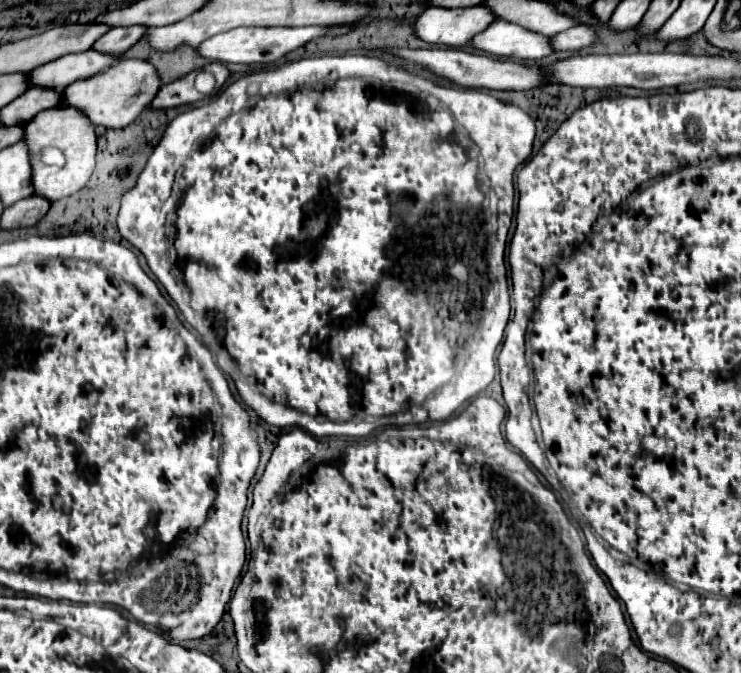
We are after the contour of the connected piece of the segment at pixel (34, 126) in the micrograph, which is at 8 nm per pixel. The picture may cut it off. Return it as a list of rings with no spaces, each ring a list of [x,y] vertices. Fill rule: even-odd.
[[[54,107],[48,111],[42,111],[34,119],[30,119],[24,125],[24,137],[28,145],[28,155],[30,155],[30,165],[32,165],[32,185],[34,185],[34,195],[52,201],[64,199],[76,191],[80,191],[94,169],[94,155],[96,155],[96,133],[94,125],[90,121],[76,113],[72,107]],[[44,147],[56,147],[66,155],[66,165],[62,169],[58,167],[46,167],[38,161],[38,151]]]

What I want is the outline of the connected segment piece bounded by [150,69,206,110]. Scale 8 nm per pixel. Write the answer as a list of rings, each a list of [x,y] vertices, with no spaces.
[[[196,69],[168,85],[163,85],[150,103],[150,109],[170,109],[202,101],[206,95],[194,87],[194,79],[202,69]]]

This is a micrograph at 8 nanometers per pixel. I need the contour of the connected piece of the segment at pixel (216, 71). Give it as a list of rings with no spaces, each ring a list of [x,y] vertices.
[[[216,61],[210,63],[210,65],[206,65],[204,71],[210,71],[216,77],[216,89],[220,89],[224,85],[224,81],[228,79],[228,75],[230,75],[230,71],[222,63],[216,63]]]

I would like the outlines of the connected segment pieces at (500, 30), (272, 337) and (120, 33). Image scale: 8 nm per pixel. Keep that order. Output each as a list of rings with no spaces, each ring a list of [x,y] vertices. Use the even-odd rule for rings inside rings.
[[[494,21],[490,27],[474,35],[470,45],[496,57],[516,59],[542,59],[554,53],[548,37],[526,31],[524,27],[508,21]]]
[[[380,56],[300,59],[245,75],[210,102],[180,113],[166,127],[136,187],[124,193],[118,211],[118,231],[132,247],[140,249],[184,319],[216,355],[220,369],[234,379],[242,401],[268,425],[300,427],[314,437],[364,437],[388,425],[446,421],[466,401],[480,395],[496,375],[494,355],[510,317],[504,251],[514,213],[514,171],[530,157],[534,133],[532,117],[520,107],[504,105],[484,91],[438,85],[434,79],[409,74],[404,67],[388,63]],[[468,160],[476,164],[478,182],[488,187],[491,219],[482,205],[484,191],[476,185],[476,171],[466,167],[470,165]]]
[[[116,27],[116,29],[110,29],[108,33],[104,33],[94,45],[92,49],[94,51],[100,51],[100,53],[106,53],[106,55],[122,55],[124,51],[128,51],[134,43],[140,41],[140,37],[144,35],[146,27]]]

